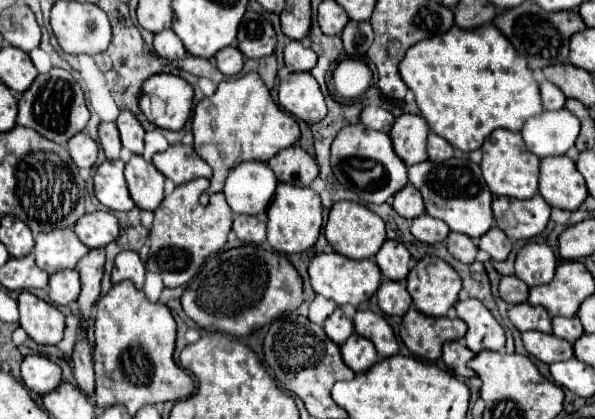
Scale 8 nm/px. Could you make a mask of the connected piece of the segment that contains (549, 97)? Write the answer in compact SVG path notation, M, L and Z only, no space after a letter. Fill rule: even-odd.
M541 81L541 99L543 99L543 107L553 111L553 109L563 109L567 97L563 95L561 89L557 89L553 83L549 81Z

